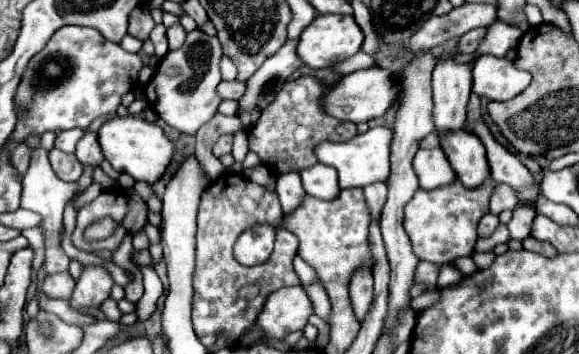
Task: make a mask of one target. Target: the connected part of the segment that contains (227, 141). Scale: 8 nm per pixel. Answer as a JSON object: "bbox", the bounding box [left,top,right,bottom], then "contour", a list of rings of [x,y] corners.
{"bbox":[213,135,233,157],"contour":[[[221,135],[221,139],[217,139],[217,143],[213,145],[213,155],[221,157],[225,153],[231,153],[231,145],[233,145],[233,135]]]}

